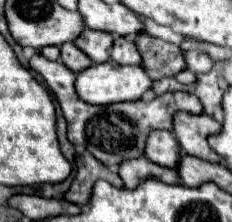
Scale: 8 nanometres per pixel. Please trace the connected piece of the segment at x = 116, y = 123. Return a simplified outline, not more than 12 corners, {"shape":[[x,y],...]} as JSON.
{"shape":[[43,54],[29,60],[57,98],[69,142],[109,168],[143,156],[147,132],[171,130],[189,92],[91,106],[75,74]]}

